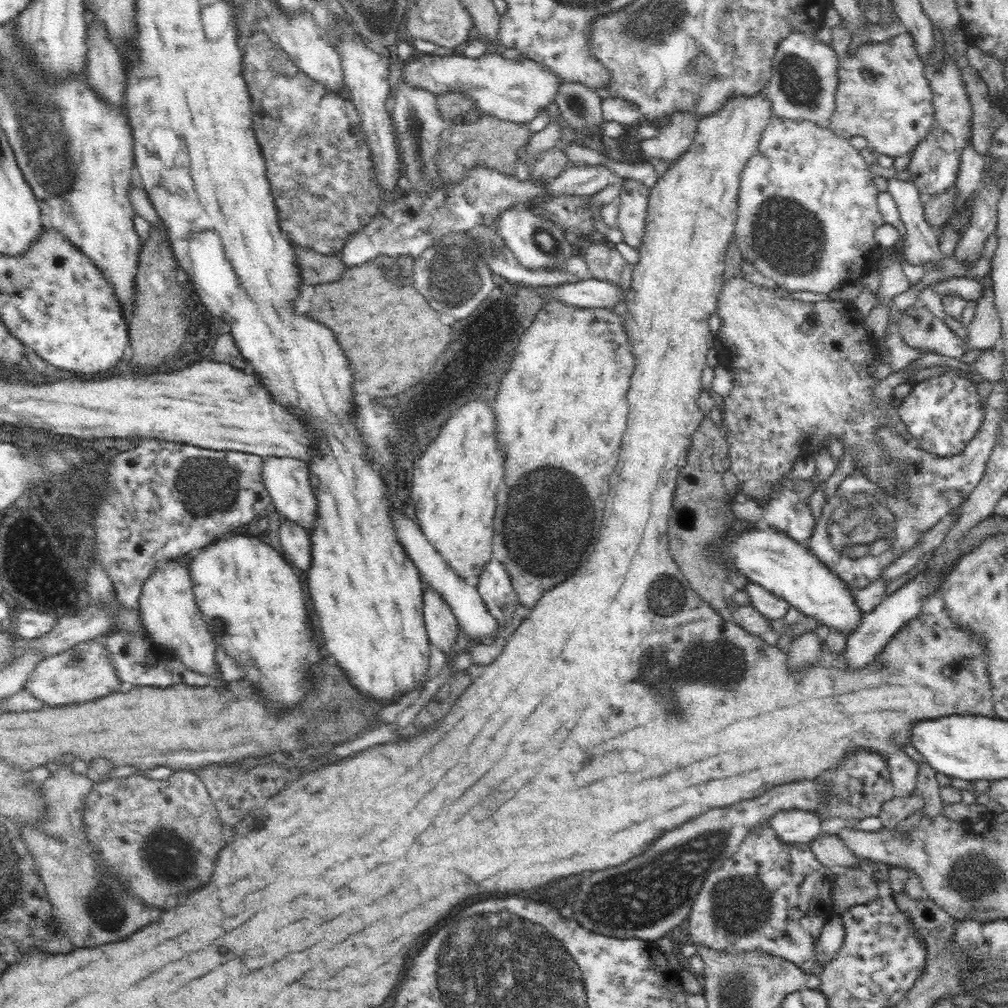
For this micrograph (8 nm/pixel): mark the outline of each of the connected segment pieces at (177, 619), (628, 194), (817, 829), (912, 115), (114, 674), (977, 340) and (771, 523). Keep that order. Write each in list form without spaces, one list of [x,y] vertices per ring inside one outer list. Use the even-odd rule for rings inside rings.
[[[183,559],[160,560],[146,576],[138,598],[142,628],[180,657],[190,670],[214,672],[213,636],[195,601],[188,566]]]
[[[622,178],[617,199],[619,214],[617,227],[623,233],[625,244],[638,250],[645,233],[647,208],[651,189],[640,180]]]
[[[790,810],[778,812],[771,820],[771,827],[784,844],[811,843],[822,832],[823,814]]]
[[[846,24],[832,26],[830,48],[838,60],[834,110],[828,126],[846,138],[863,136],[870,148],[880,154],[900,158],[918,144],[932,124],[932,93],[922,73],[922,56],[911,32],[900,33],[883,42],[864,42],[854,46],[854,33]]]
[[[88,640],[66,648],[64,652],[46,655],[27,680],[26,688],[33,696],[52,707],[93,703],[109,694],[120,692],[122,680],[113,652],[102,640]]]
[[[982,280],[981,298],[977,301],[975,317],[969,325],[970,349],[985,351],[1002,337],[1001,319],[995,302],[992,280]]]
[[[786,472],[784,476],[780,476],[778,480],[768,484],[770,492],[766,494],[764,500],[748,494],[740,484],[738,491],[731,497],[731,509],[738,522],[746,522],[748,526],[774,529],[788,535],[791,539],[806,543],[816,528],[816,518],[814,518],[810,500],[816,494],[817,487],[810,479],[802,480],[802,478],[794,478],[794,476],[790,478],[789,473]]]

